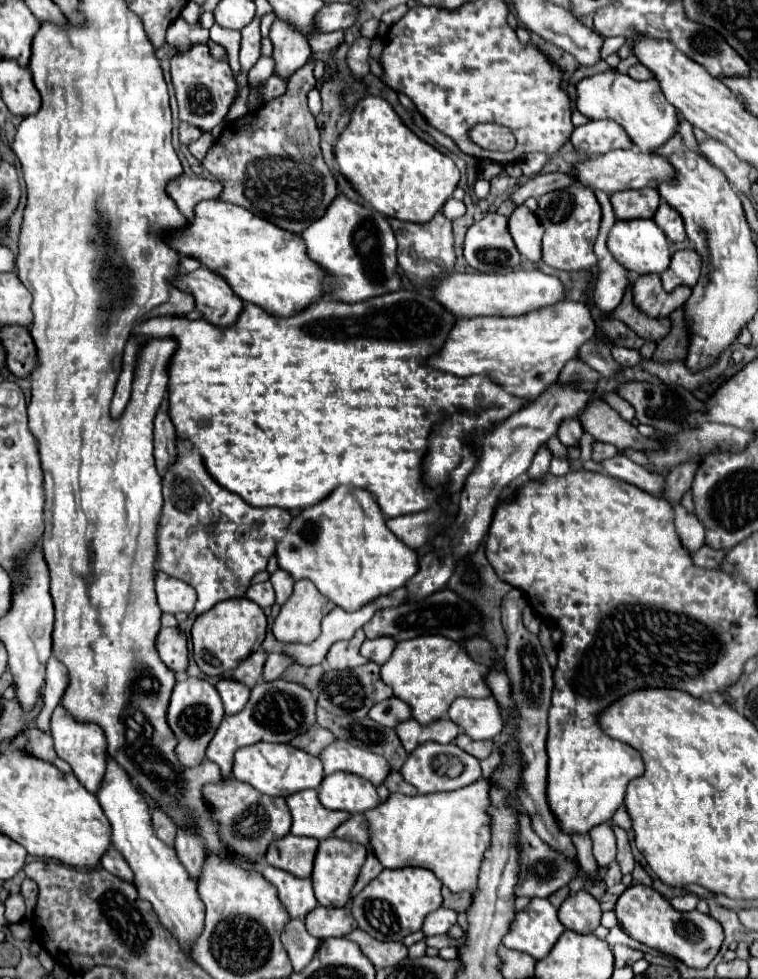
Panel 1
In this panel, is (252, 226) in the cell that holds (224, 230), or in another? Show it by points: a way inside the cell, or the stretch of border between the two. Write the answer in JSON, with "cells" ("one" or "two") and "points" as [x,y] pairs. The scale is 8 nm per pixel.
{"cells":"one","points":[[231,234],[247,224]]}

